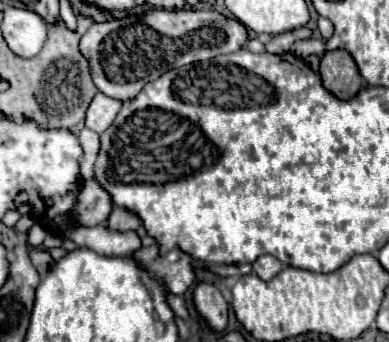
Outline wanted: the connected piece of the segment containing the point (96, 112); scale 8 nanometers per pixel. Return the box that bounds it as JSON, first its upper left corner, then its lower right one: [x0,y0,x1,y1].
[86,94,122,134]

